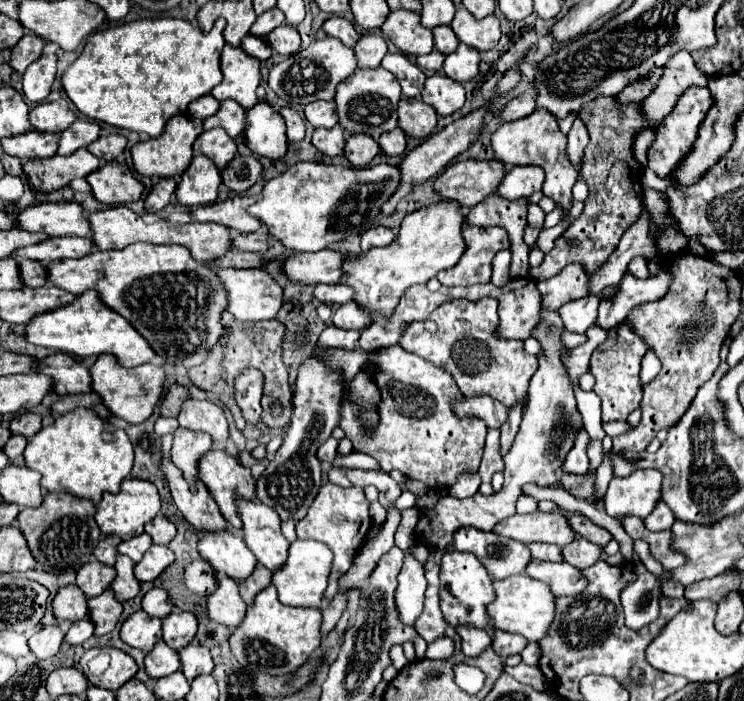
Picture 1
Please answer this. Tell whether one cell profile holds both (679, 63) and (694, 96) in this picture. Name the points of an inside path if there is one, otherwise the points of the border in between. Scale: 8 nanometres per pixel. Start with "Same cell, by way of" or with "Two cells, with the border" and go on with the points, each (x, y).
Two cells, with the border (659, 123), (672, 112), (672, 108), (676, 106), (678, 98), (682, 96), (682, 92), (686, 88), (690, 88), (690, 86), (709, 86)

